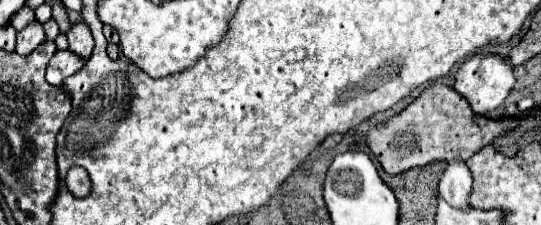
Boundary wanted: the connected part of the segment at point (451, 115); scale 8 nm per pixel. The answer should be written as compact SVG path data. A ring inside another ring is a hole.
M434 83L422 91L422 95L410 103L400 115L392 117L380 127L368 131L368 147L378 157L386 173L396 175L412 167L422 167L430 161L450 161L456 155L470 159L476 151L490 145L498 135L508 127L514 127L512 121L494 121L488 117L478 117L472 113L468 101L458 95L452 87Z

